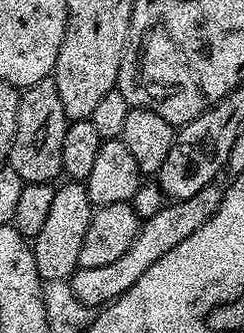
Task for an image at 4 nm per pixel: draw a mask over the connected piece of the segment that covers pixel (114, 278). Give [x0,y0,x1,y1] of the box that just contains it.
[68,185,223,309]

